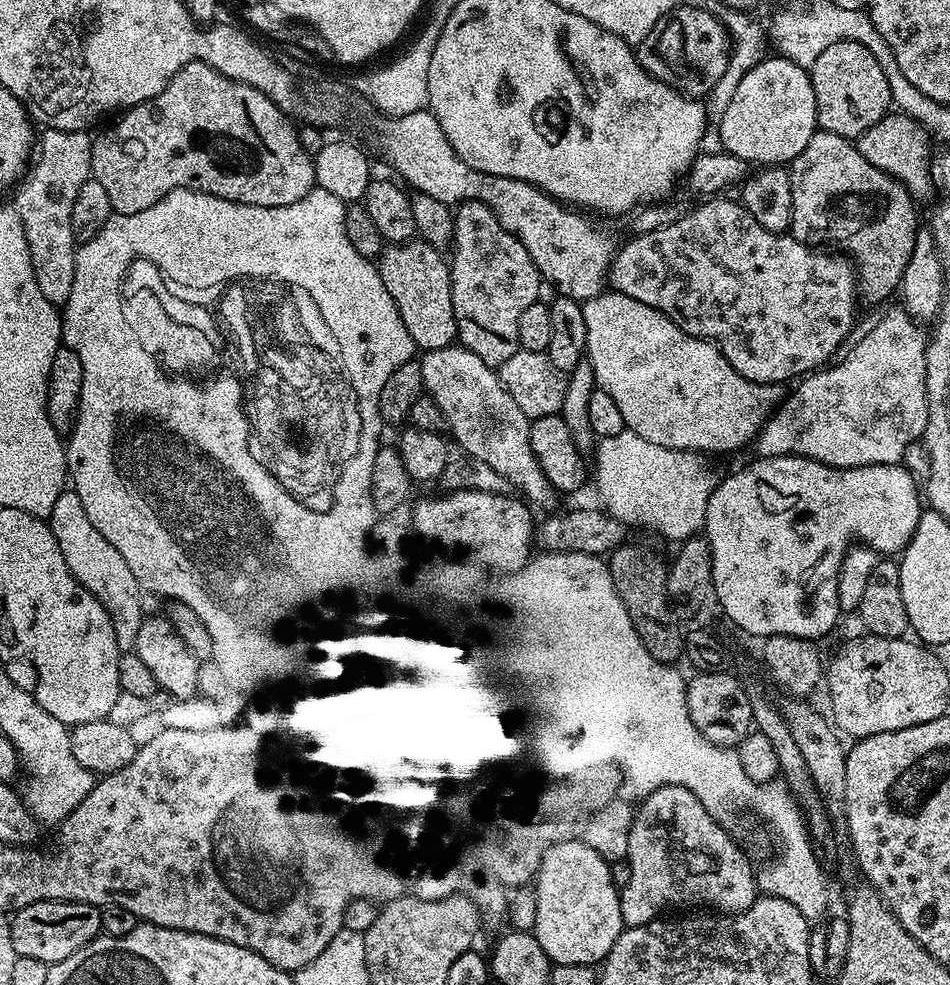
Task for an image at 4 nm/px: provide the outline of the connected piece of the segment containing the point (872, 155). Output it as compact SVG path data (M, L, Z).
M899 110L889 111L887 116L874 122L870 130L861 136L855 137L854 143L858 154L870 162L870 166L878 166L886 174L890 174L905 190L917 201L924 200L928 195L933 195L932 160L928 154L928 136L924 125L917 120L912 120Z

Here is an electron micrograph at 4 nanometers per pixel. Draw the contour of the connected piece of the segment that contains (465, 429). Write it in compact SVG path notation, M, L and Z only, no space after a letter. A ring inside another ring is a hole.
M458 344L427 349L421 355L419 366L425 391L442 410L447 429L451 430L462 448L460 450L498 470L498 474L509 480L529 505L537 509L555 509L558 493L546 474L542 474L542 466L538 466L538 458L534 458L534 450L530 446L531 419L519 409L518 402L505 389L499 373L482 362L478 355Z

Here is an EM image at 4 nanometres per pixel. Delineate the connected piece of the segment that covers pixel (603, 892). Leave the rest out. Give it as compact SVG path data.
M583 839L547 845L540 854L540 869L536 871L534 887L538 906L538 922L534 933L538 945L545 950L551 963L596 966L604 961L626 927L620 909L620 894L612 881L609 861L590 850L590 846Z

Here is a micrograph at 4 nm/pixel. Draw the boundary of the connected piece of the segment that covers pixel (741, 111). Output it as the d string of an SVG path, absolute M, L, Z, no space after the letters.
M772 54L739 82L729 105L719 113L718 131L723 151L742 158L750 166L784 166L806 150L806 142L818 131L816 99L809 69Z

